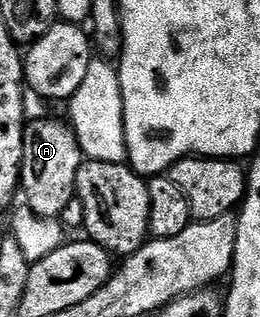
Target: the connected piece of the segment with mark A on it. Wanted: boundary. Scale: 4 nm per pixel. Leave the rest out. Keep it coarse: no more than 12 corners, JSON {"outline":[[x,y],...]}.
{"outline":[[69,123],[22,129],[21,195],[43,218],[76,199],[84,155]]}

